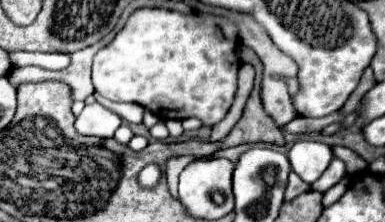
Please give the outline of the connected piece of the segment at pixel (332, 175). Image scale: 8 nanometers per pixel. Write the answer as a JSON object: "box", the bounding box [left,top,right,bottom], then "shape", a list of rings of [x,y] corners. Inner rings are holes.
{"box":[312,159,346,193],"shape":[[[334,159],[334,161],[330,163],[330,167],[324,171],[324,175],[312,185],[312,189],[324,193],[324,191],[328,191],[330,187],[334,187],[344,175],[346,175],[346,165],[344,165],[344,161]]]}

